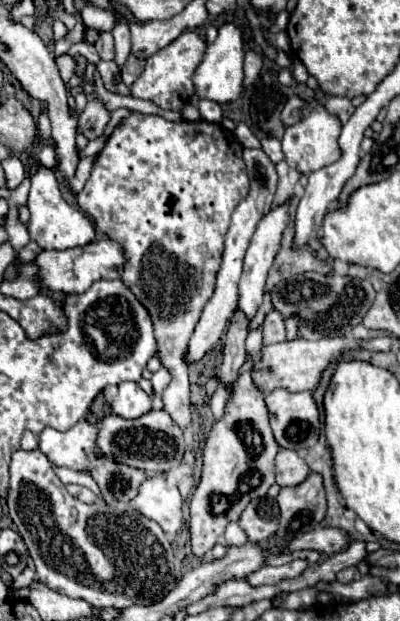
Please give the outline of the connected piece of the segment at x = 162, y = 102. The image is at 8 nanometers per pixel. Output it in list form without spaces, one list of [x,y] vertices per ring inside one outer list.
[[[191,30],[183,32],[169,46],[165,46],[163,50],[155,52],[153,56],[147,58],[147,66],[145,66],[143,74],[131,86],[131,96],[141,98],[141,100],[151,100],[153,104],[157,104],[163,110],[181,112],[183,106],[189,104],[189,98],[195,92],[191,76],[193,76],[197,64],[203,60],[205,48],[207,48],[207,44],[195,32],[191,32]]]

